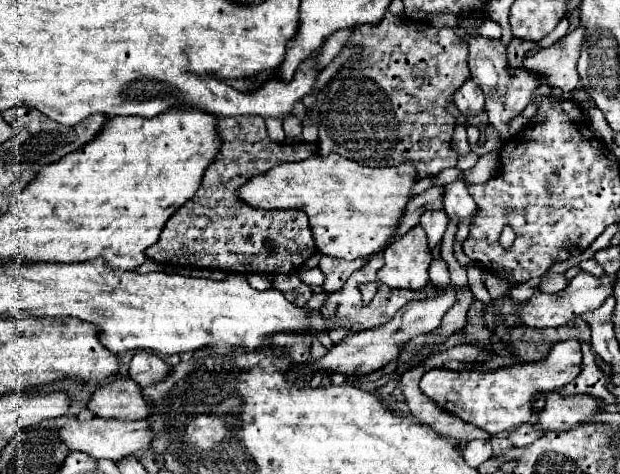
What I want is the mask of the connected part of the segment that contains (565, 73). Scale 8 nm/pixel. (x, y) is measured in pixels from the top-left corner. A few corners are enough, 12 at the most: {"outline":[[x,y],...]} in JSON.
{"outline":[[579,26],[523,68],[549,88],[575,90]]}

